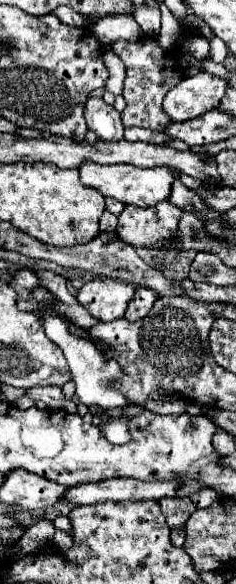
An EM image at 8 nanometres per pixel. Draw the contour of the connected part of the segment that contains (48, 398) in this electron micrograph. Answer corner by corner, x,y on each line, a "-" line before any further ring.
34,386
26,390
26,396
32,400
42,400
48,408
56,410
56,408
64,408
72,414
76,414
76,402
74,400
66,400
62,390
58,386

